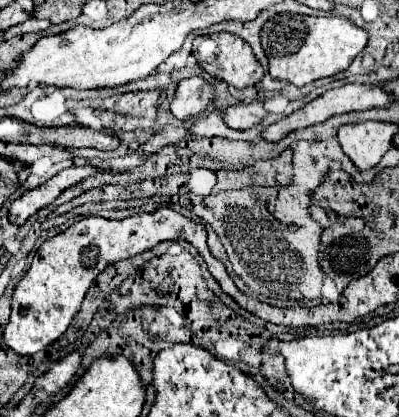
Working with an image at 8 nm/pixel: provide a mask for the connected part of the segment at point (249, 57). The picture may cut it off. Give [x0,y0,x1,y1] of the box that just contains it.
[193,32,263,88]

